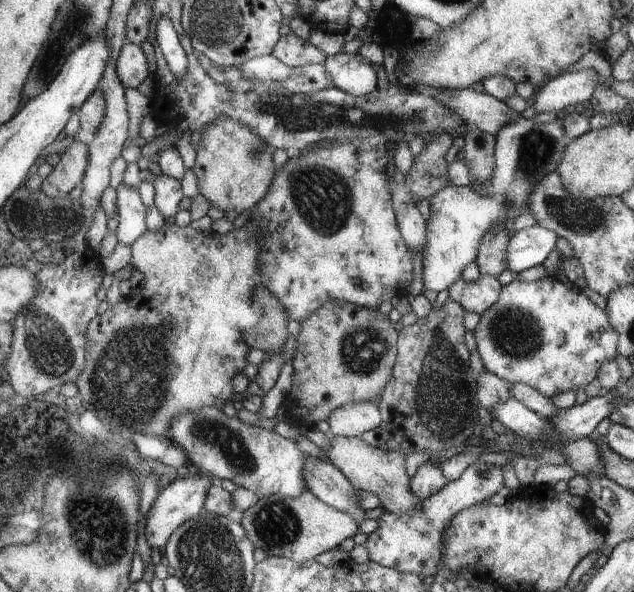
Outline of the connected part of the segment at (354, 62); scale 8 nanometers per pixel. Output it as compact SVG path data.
M361 54L328 56L323 61L331 85L354 96L369 96L377 92L377 75L369 59Z

